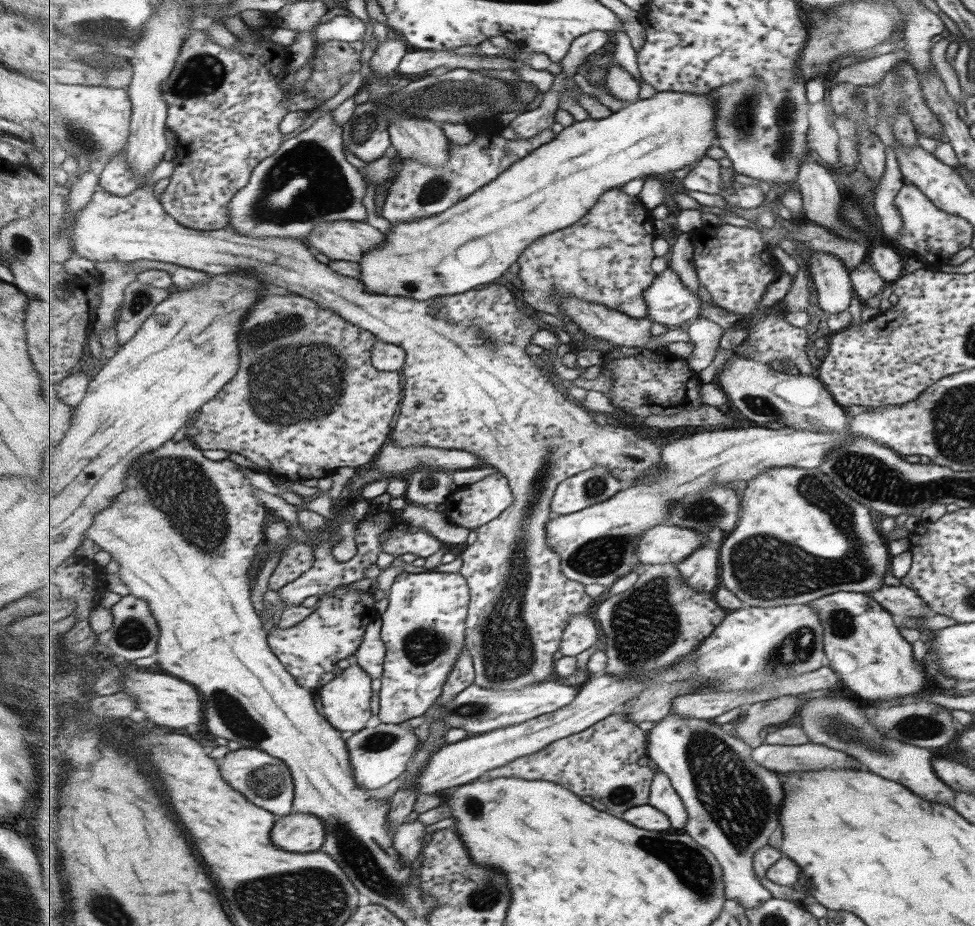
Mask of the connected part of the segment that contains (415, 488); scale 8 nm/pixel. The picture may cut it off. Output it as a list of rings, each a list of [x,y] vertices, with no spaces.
[[[421,469],[408,477],[406,500],[417,504],[444,504],[447,497],[460,487],[453,482],[449,471]]]

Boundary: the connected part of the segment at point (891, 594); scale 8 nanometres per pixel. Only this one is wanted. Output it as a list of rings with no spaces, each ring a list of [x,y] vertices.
[[[901,584],[897,586],[883,585],[879,590],[865,592],[879,604],[888,614],[895,616],[922,616],[931,612],[922,598],[914,590]]]

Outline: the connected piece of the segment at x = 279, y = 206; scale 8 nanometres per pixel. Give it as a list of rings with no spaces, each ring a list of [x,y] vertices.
[[[329,111],[316,119],[309,129],[285,141],[282,146],[278,148],[278,152],[257,165],[251,177],[250,184],[239,190],[232,198],[230,202],[230,225],[237,232],[246,234],[247,236],[290,236],[291,238],[300,239],[301,237],[306,238],[310,232],[315,230],[316,225],[322,224],[322,222],[337,220],[365,221],[367,218],[367,208],[365,208],[363,200],[365,200],[365,196],[367,196],[367,192],[365,192],[365,190],[367,190],[367,182],[362,175],[362,171],[355,168],[355,166],[347,160],[347,156],[345,156],[345,150],[343,150],[343,146],[345,146],[344,132],[344,126],[335,124],[335,120],[333,120],[333,116]]]

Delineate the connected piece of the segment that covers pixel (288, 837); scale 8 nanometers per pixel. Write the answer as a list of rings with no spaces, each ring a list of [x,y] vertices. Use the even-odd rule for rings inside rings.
[[[300,811],[277,820],[271,834],[271,840],[289,852],[315,852],[327,840],[323,819]]]

